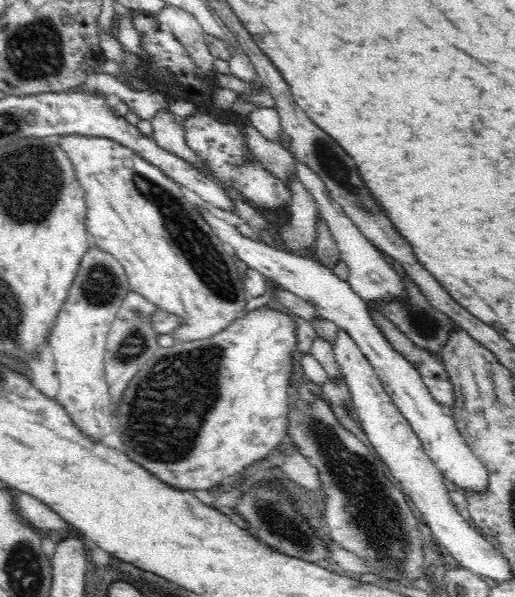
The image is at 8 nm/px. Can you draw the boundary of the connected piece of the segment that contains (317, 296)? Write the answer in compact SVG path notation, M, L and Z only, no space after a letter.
M200 208L199 211L202 212L214 233L224 243L227 243L235 251L235 255L248 267L256 269L279 284L282 289L291 291L294 295L304 299L305 302L312 304L320 318L332 321L350 335L350 338L372 364L372 368L382 382L383 390L390 396L392 403L418 436L423 452L432 460L443 477L452 481L467 495L486 493L488 470L464 442L459 429L455 426L453 417L446 415L442 404L433 398L419 371L402 354L396 352L384 338L371 317L369 303L362 299L347 281L338 278L333 269L324 266L320 261L298 256L286 249L280 250L267 244L262 245L256 240L240 234L236 226L215 217L207 209Z

